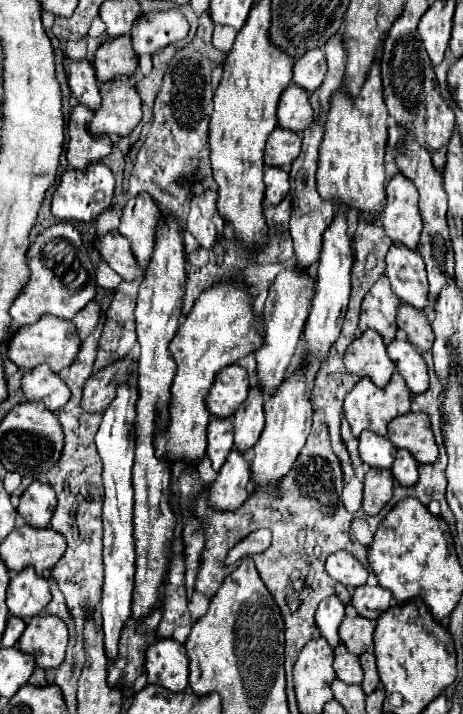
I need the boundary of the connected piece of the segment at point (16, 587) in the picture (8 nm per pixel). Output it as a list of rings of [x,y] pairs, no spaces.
[[[25,568],[9,580],[7,608],[11,616],[31,618],[37,616],[51,602],[49,584],[35,574],[35,568]]]

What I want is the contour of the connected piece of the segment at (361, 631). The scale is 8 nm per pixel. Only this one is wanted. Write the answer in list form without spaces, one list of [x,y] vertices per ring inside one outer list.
[[[357,616],[357,618],[345,618],[339,626],[339,638],[347,646],[347,650],[355,656],[361,656],[363,652],[373,648],[373,622]]]

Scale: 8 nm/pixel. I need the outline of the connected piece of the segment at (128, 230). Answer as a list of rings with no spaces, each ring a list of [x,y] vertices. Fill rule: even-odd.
[[[141,192],[139,196],[131,198],[123,208],[121,224],[117,230],[131,242],[131,250],[143,268],[149,264],[151,254],[155,250],[159,222],[161,210],[155,200],[147,196],[147,192]]]

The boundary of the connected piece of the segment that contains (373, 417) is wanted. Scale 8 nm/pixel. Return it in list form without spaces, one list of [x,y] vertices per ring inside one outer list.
[[[395,372],[389,380],[389,384],[385,388],[379,388],[373,384],[373,380],[367,380],[367,378],[361,378],[355,388],[345,396],[345,404],[343,404],[343,412],[345,412],[345,418],[353,430],[355,436],[359,436],[363,430],[371,430],[379,436],[385,436],[387,434],[387,424],[401,416],[401,414],[407,414],[411,412],[411,390],[407,388],[407,384],[401,380],[401,376]]]

